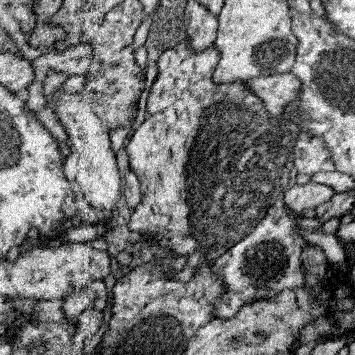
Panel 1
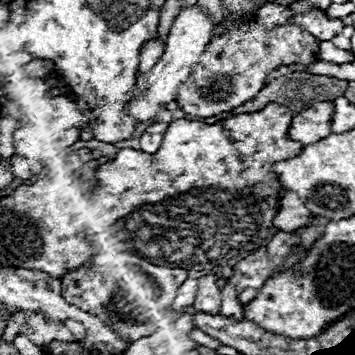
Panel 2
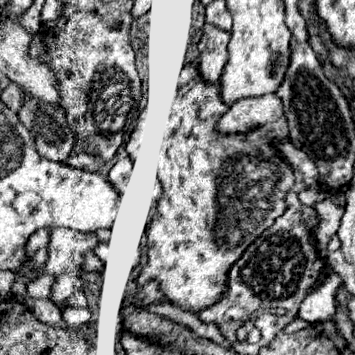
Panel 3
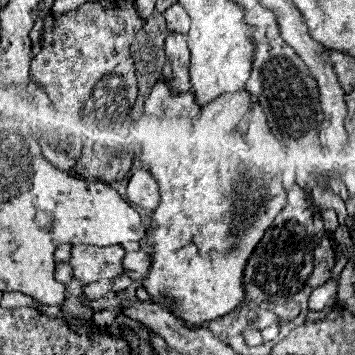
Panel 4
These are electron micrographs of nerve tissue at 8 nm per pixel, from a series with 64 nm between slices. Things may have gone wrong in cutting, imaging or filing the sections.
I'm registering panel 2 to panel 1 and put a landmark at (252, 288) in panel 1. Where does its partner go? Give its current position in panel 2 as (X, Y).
(114, 301)

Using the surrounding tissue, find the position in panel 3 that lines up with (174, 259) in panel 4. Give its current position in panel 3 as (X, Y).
(168, 257)

